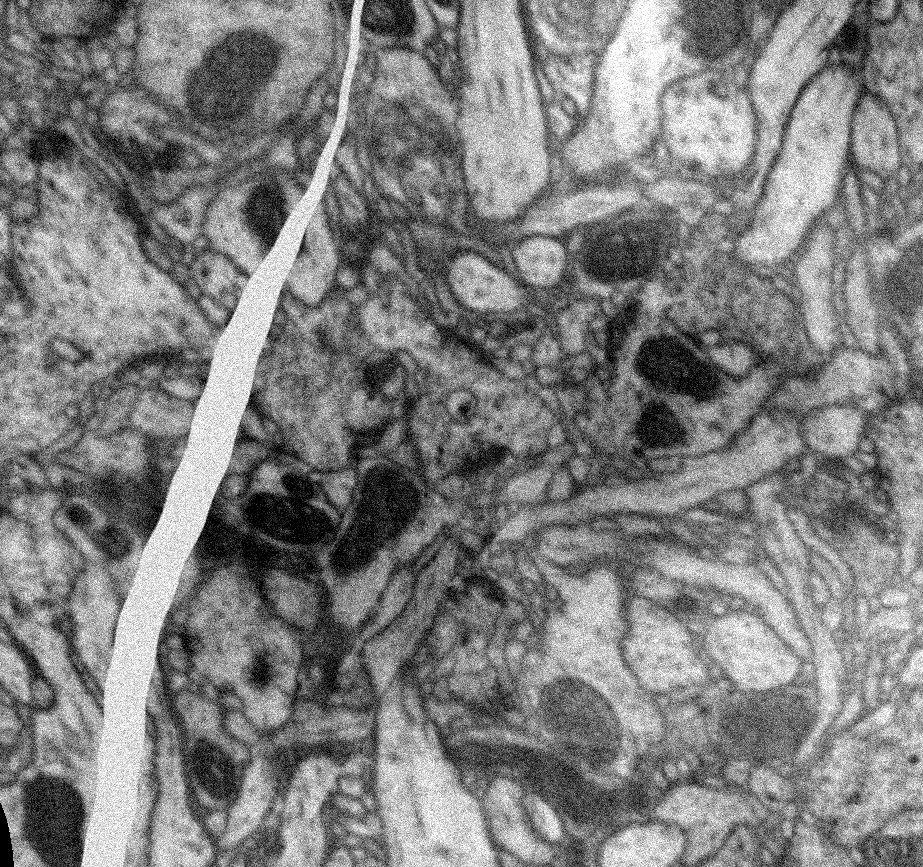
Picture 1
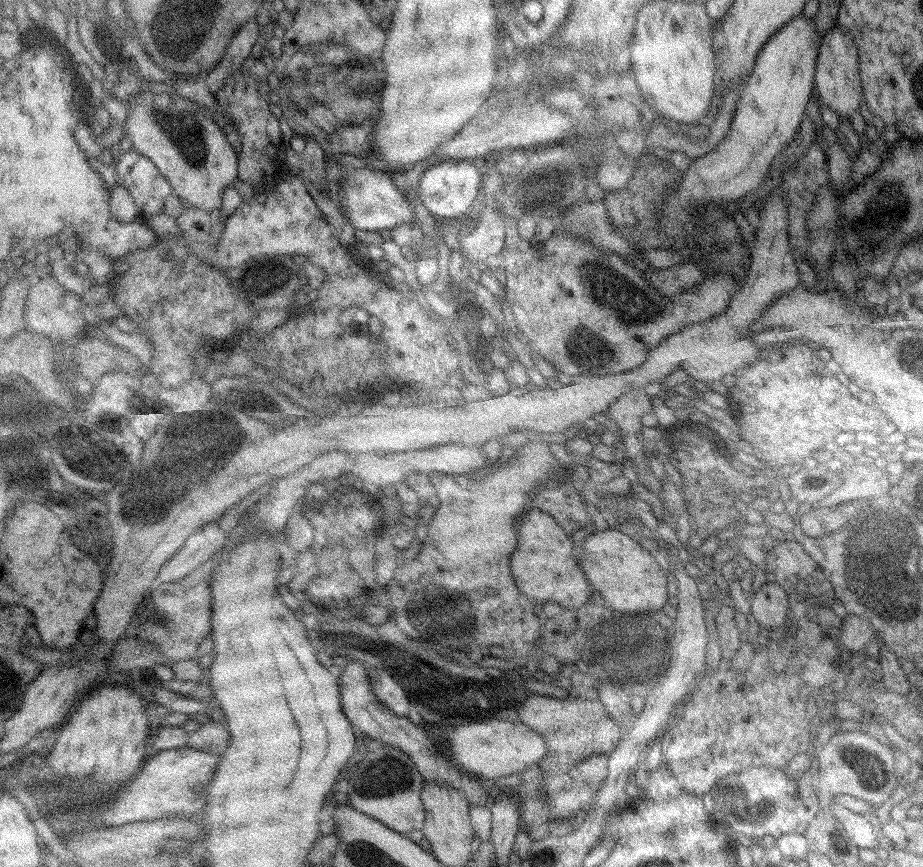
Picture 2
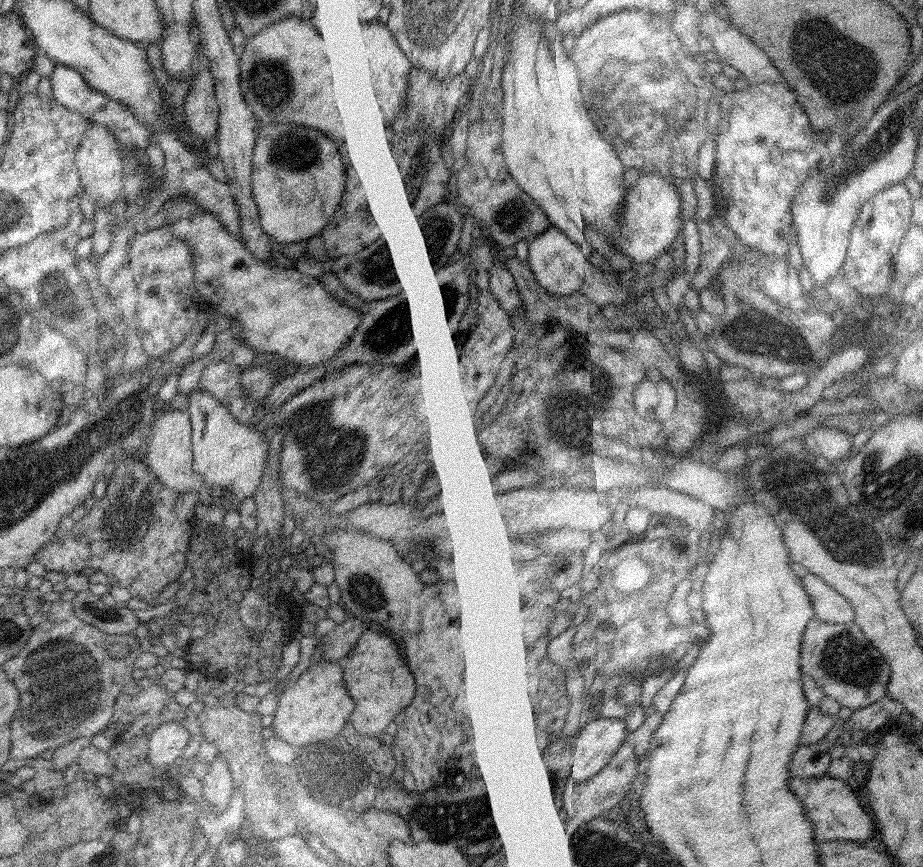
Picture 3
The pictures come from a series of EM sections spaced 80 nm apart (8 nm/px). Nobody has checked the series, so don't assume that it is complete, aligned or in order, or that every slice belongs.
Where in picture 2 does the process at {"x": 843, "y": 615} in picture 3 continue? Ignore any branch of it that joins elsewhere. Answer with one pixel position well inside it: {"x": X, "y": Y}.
{"x": 199, "y": 548}

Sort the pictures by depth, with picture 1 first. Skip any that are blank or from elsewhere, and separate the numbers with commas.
1, 2, 3

